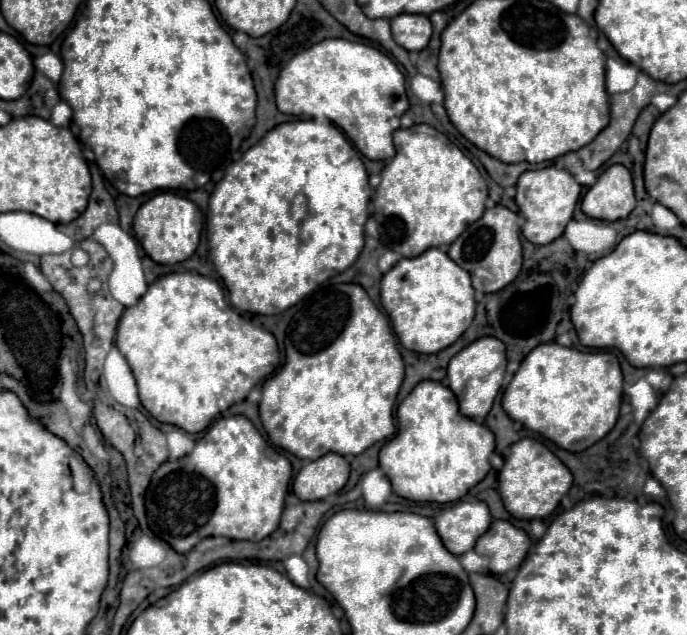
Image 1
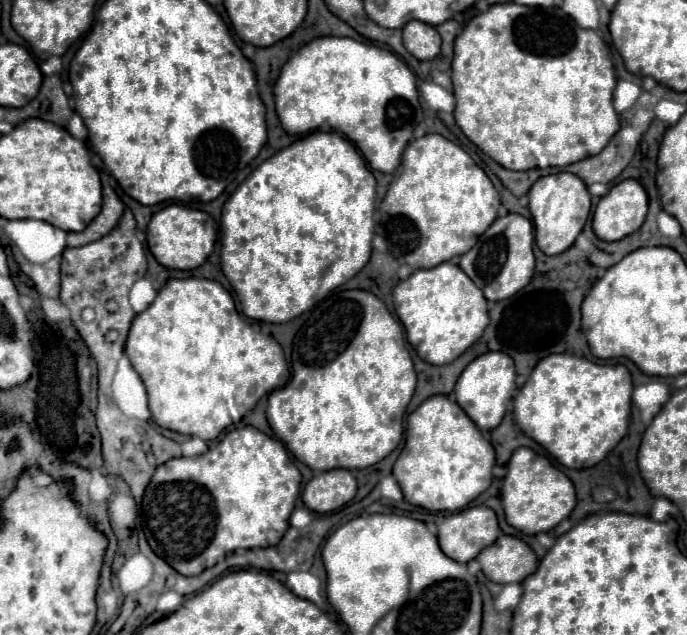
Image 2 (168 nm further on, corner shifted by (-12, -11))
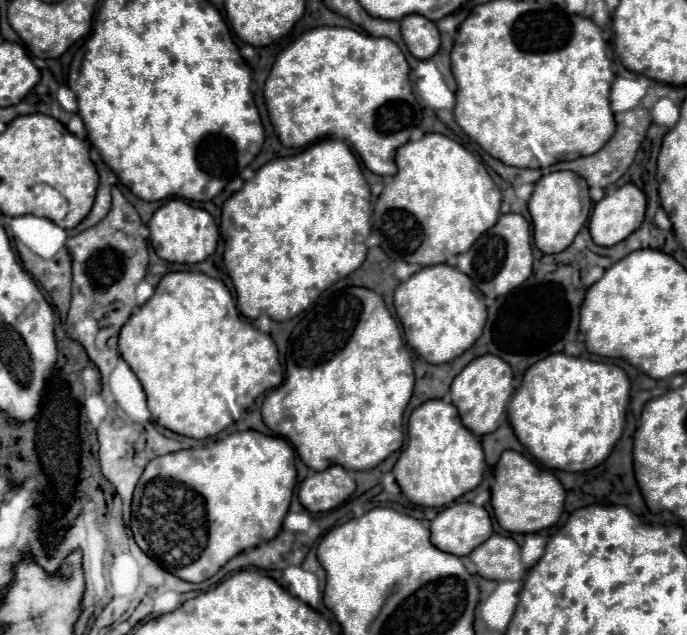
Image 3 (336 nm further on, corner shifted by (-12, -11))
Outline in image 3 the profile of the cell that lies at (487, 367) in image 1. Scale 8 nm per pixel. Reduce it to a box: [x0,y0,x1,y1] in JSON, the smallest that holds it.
[450,355,512,435]

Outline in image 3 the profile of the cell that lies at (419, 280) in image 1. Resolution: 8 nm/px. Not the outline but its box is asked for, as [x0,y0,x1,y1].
[394,263,486,365]

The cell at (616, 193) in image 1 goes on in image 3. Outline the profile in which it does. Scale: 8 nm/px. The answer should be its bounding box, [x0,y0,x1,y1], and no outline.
[590,183,645,245]

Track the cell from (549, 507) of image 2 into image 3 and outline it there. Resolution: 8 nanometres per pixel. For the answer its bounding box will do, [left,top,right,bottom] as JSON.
[492,451,564,533]

